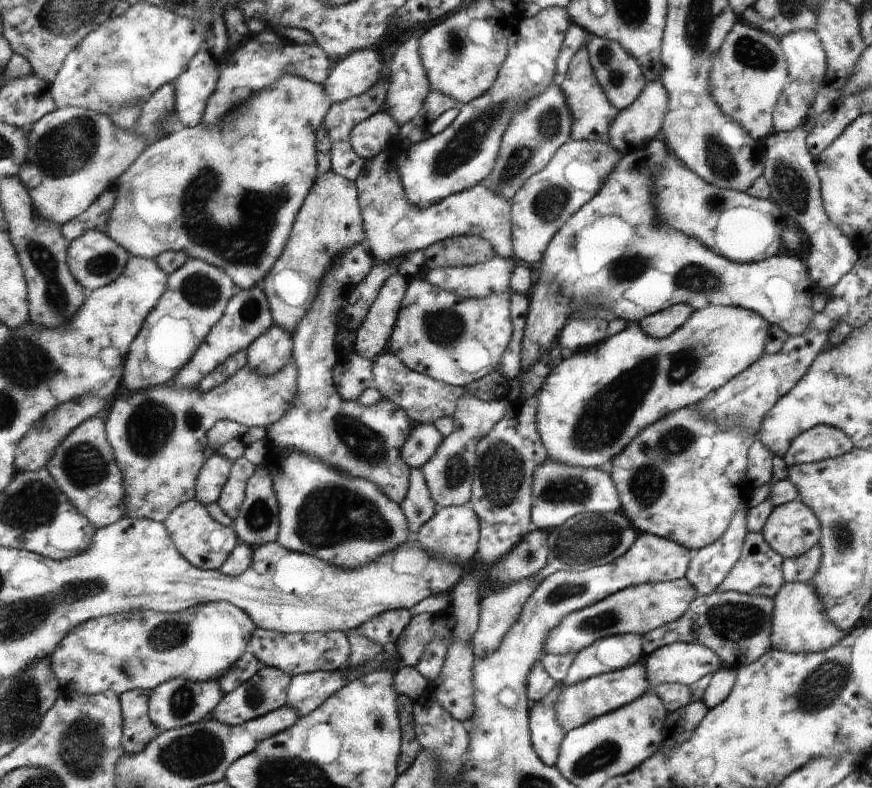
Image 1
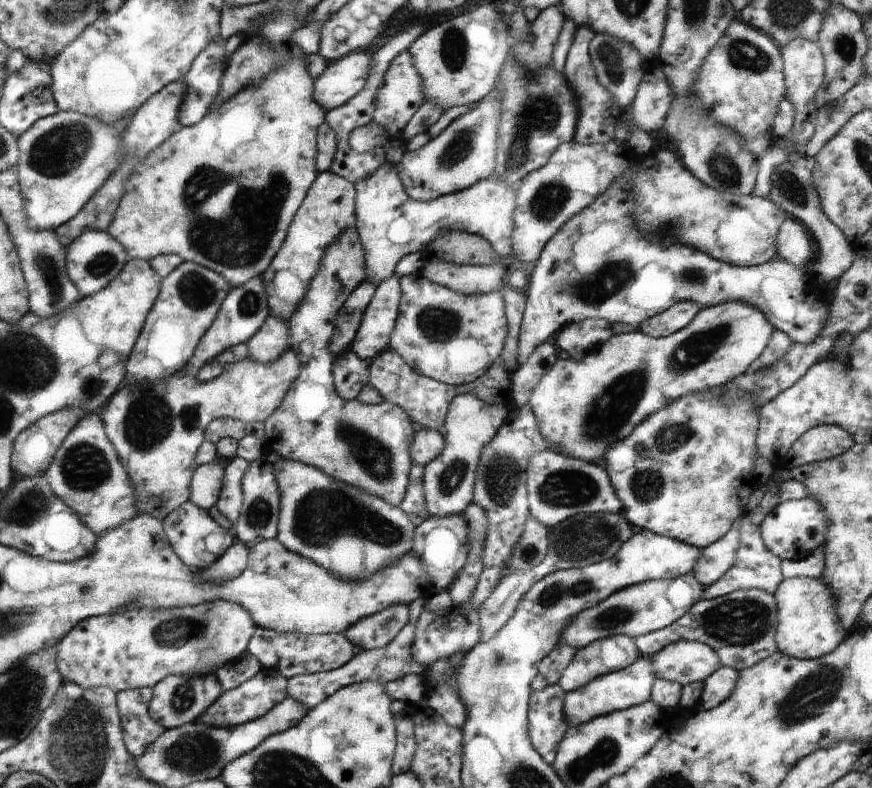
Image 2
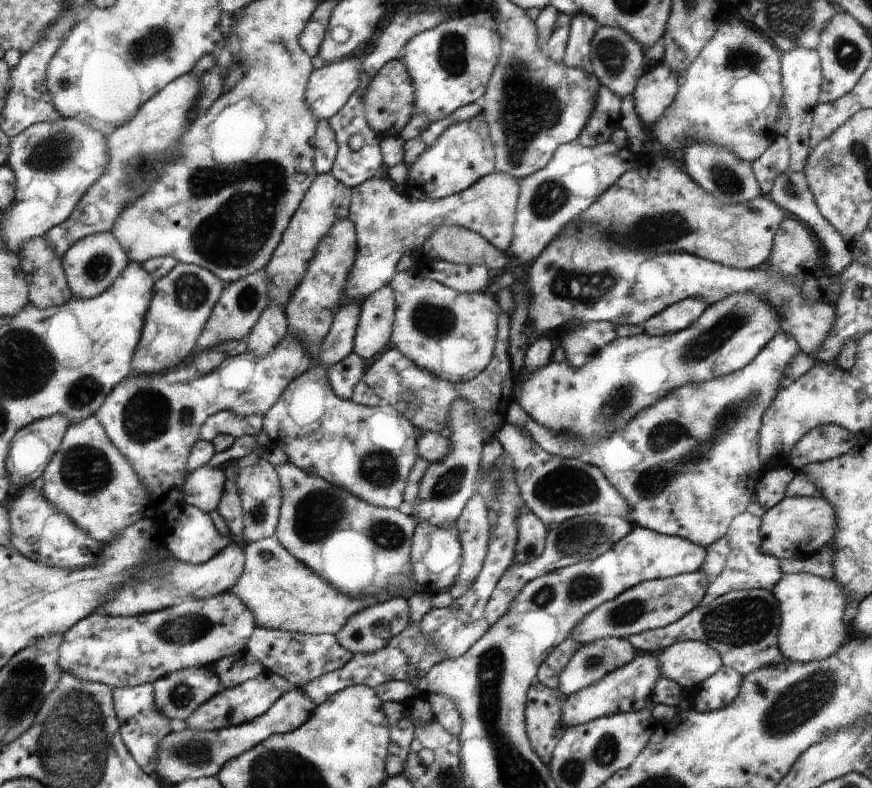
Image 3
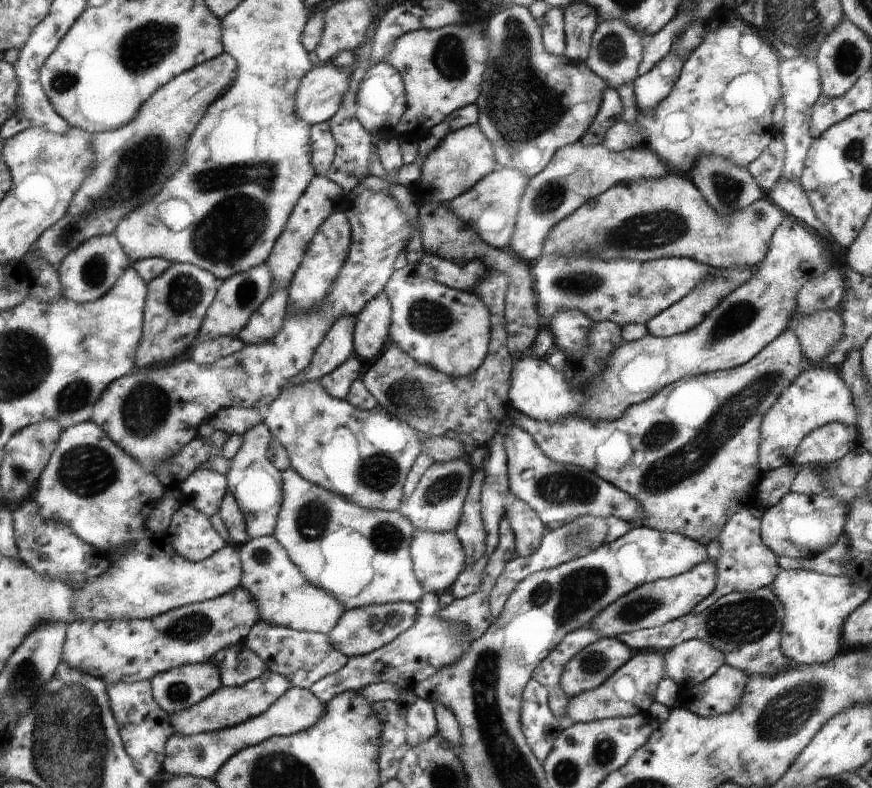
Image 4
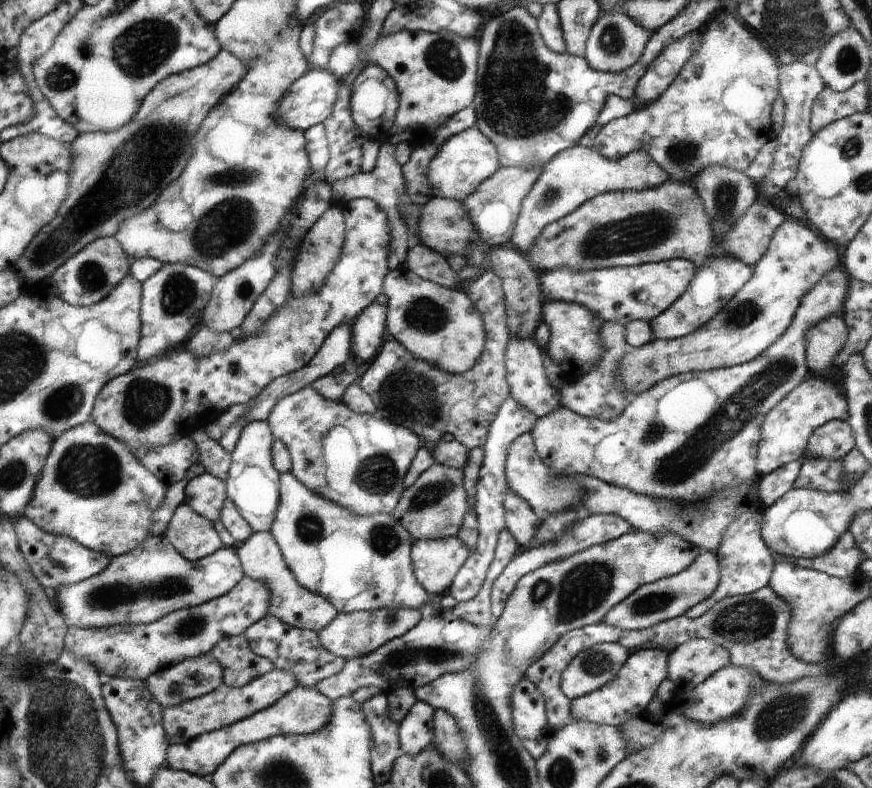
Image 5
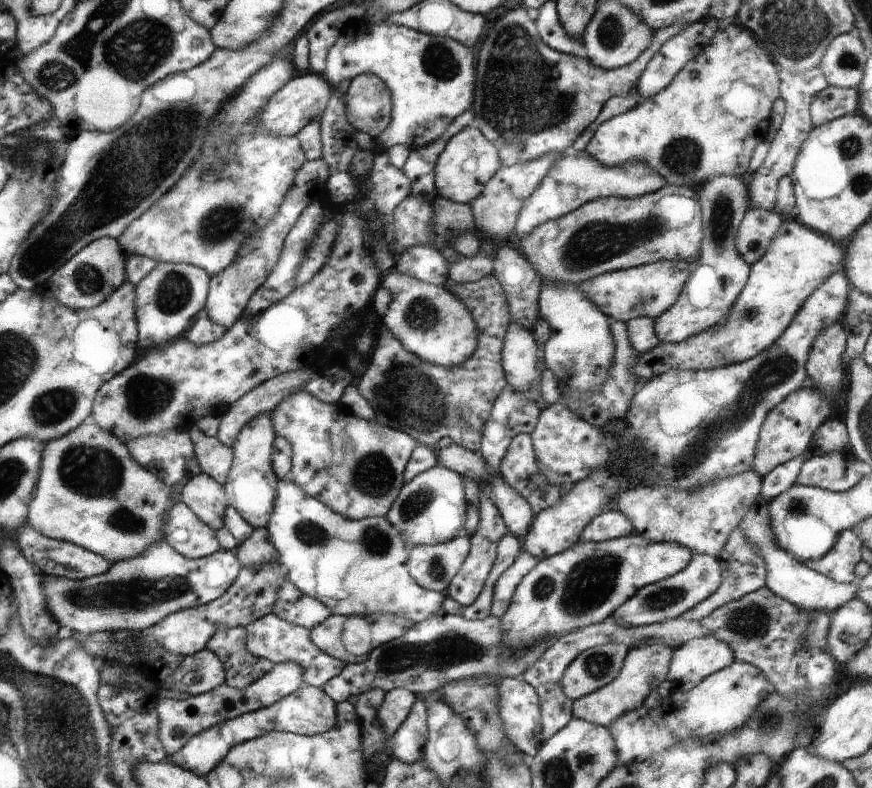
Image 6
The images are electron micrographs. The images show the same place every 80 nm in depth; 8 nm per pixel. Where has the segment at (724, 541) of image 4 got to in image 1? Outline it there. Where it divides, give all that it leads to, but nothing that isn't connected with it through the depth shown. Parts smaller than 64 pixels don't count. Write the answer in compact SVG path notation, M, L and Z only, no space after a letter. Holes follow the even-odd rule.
M749 533L745 538L740 560L730 569L729 576L721 582L716 591L738 591L749 595L762 595L773 600L785 583L781 571L783 560L783 556L764 540L762 533Z

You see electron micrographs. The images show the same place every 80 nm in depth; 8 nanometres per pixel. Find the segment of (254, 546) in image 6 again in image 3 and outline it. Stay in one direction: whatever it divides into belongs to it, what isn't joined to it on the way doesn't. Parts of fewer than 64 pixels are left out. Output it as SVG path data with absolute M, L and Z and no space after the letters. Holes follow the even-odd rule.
M276 537L242 544L245 553L244 572L229 592L250 606L250 610L255 614L257 626L265 629L336 636L353 614L360 613L374 603L390 599L388 595L378 598L344 594L318 576L305 563L294 558Z

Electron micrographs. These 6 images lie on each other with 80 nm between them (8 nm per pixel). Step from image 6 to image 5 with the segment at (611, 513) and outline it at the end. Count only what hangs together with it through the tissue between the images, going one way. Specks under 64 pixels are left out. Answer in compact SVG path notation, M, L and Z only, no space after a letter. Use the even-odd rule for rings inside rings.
M599 514L599 515L584 515L580 518L572 529L569 530L565 536L558 537L556 541L546 541L540 546L532 549L521 550L516 557L513 558L510 565L502 572L501 576L493 582L491 589L492 598L492 615L494 620L502 614L505 608L505 602L512 594L513 590L517 588L517 582L521 580L525 574L532 573L533 570L539 569L548 563L553 563L562 559L567 559L573 554L589 549L591 546L599 545L615 538L622 537L624 534L630 532L632 526L626 519L615 514Z

